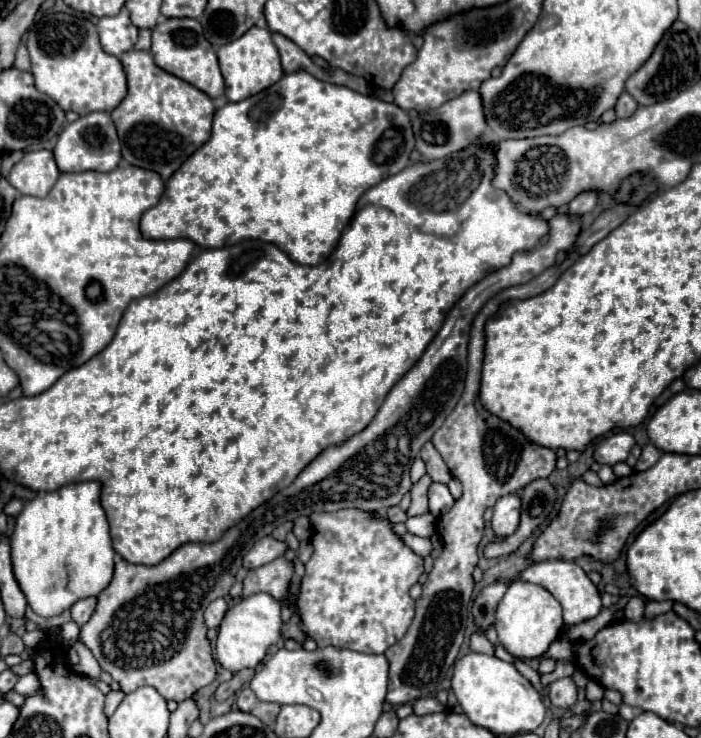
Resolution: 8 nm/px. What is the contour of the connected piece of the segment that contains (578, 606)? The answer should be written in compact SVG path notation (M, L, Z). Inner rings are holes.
M539 561L539 563L529 565L525 571L521 571L517 579L545 587L561 603L563 621L567 625L587 621L587 619L595 617L603 609L599 589L593 585L593 581L587 577L587 573L573 561Z

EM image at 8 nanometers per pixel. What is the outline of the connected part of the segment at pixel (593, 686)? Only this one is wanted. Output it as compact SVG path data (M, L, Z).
M589 679L589 683L587 683L587 699L589 701L601 701L603 699L603 687L595 681L595 679Z

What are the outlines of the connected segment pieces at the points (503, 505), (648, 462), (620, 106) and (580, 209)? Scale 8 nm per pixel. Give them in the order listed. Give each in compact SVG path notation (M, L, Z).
M517 493L503 495L493 507L493 519L491 519L493 531L499 537L511 535L519 525L519 517L521 517L521 497Z
M647 443L647 445L643 447L643 453L641 453L637 465L635 465L635 471L645 471L645 469L653 467L653 463L657 463L659 457L661 457L661 451L659 451L653 443Z
M623 91L617 105L615 105L615 111L617 111L617 117L631 117L637 107L639 107L637 101L627 91Z
M589 189L589 191L581 191L571 203L569 203L569 213L573 215L585 215L589 211L593 211L597 203L597 191L595 189Z

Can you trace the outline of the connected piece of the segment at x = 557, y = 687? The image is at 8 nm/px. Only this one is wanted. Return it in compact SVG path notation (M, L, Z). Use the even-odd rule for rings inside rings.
M565 677L565 679L557 679L549 685L549 693L547 693L549 701L555 705L555 707L563 707L563 709L569 709L575 705L577 701L577 687L575 683Z

